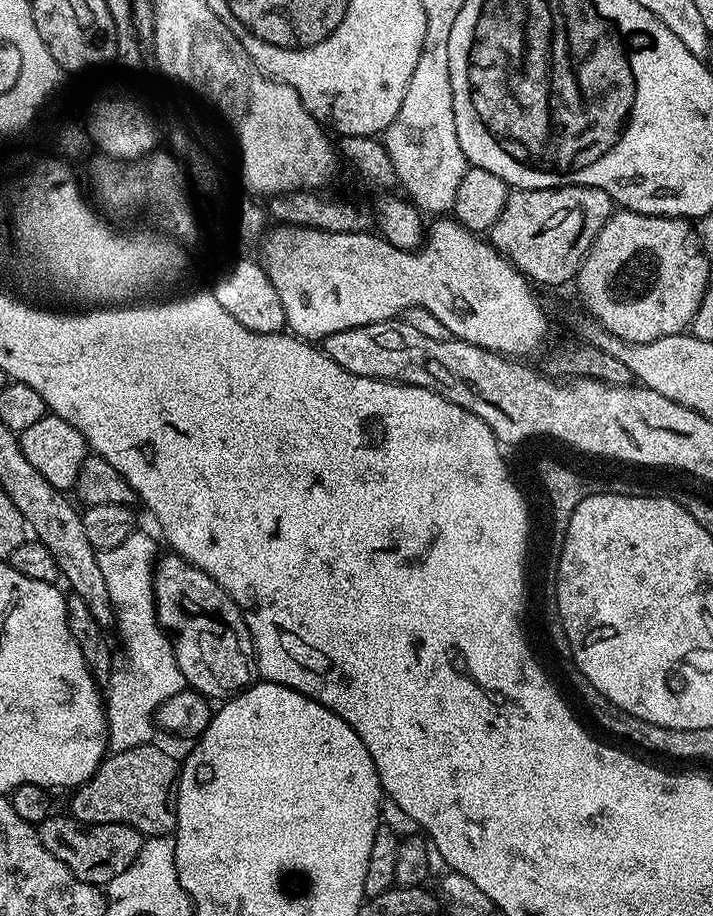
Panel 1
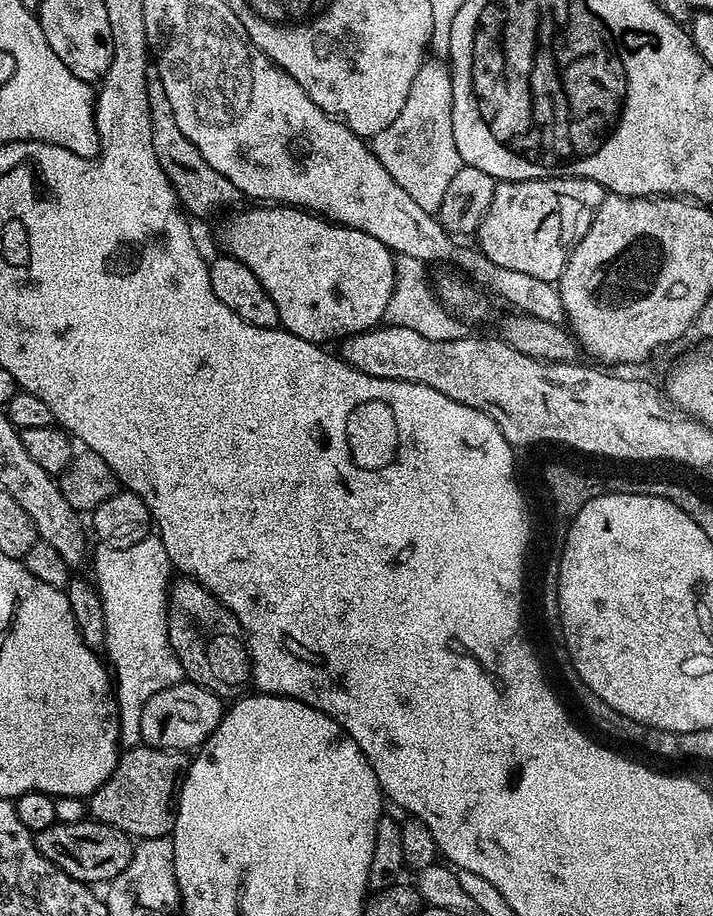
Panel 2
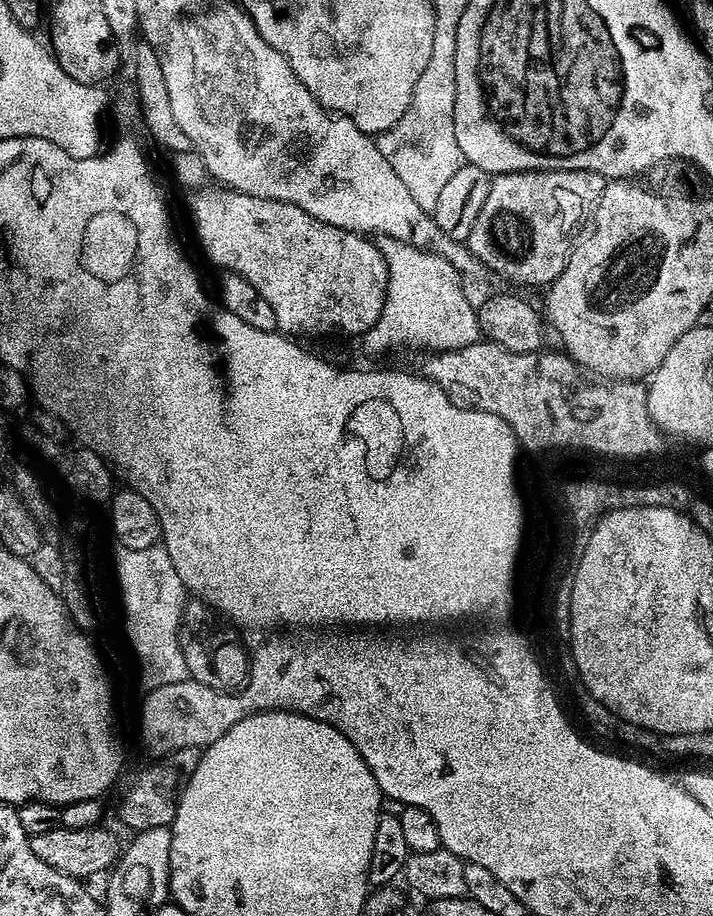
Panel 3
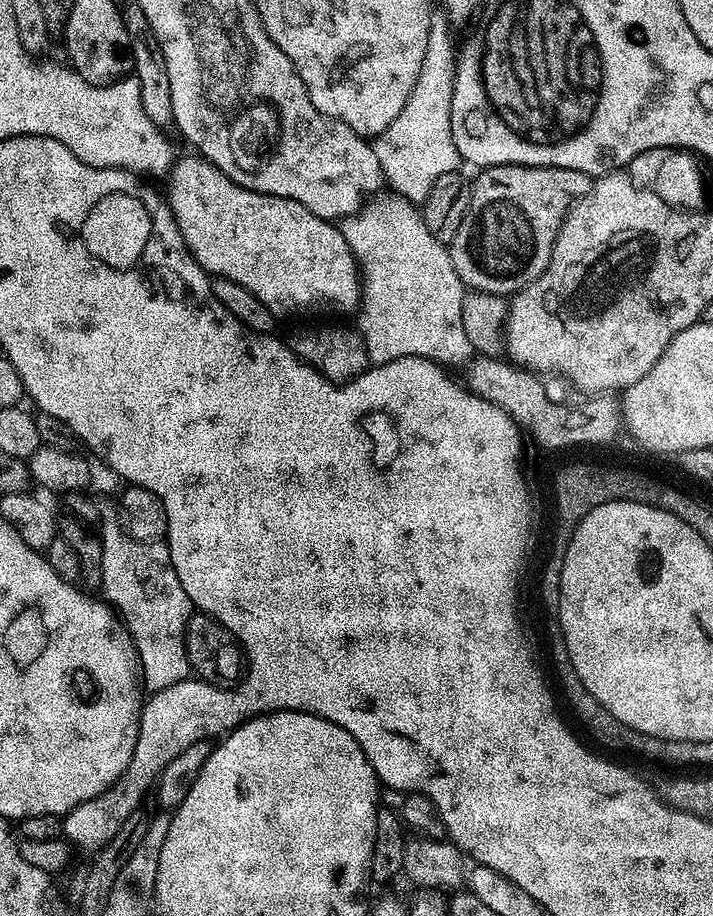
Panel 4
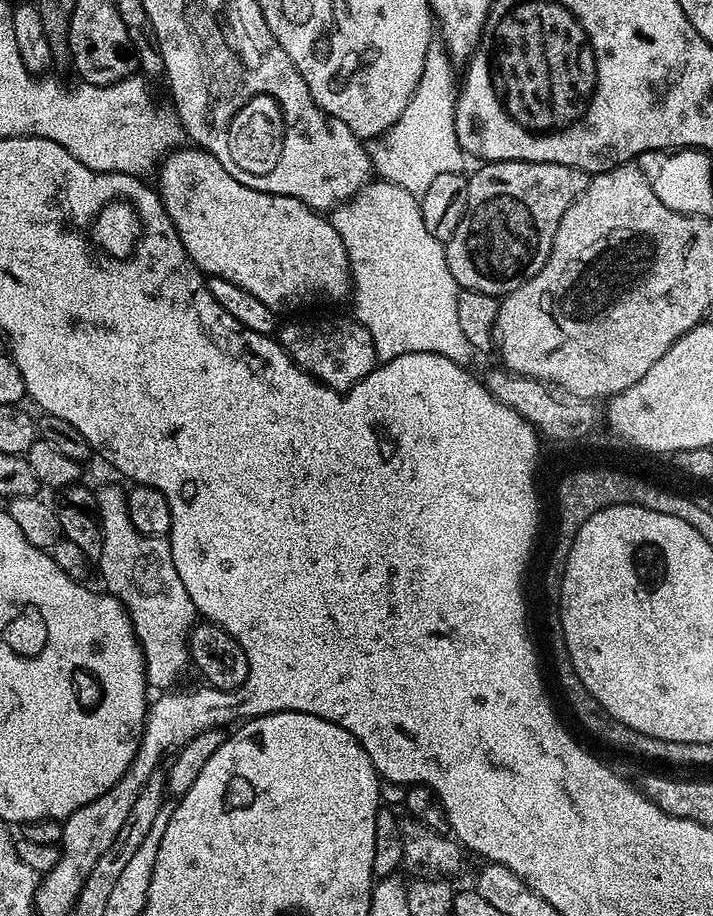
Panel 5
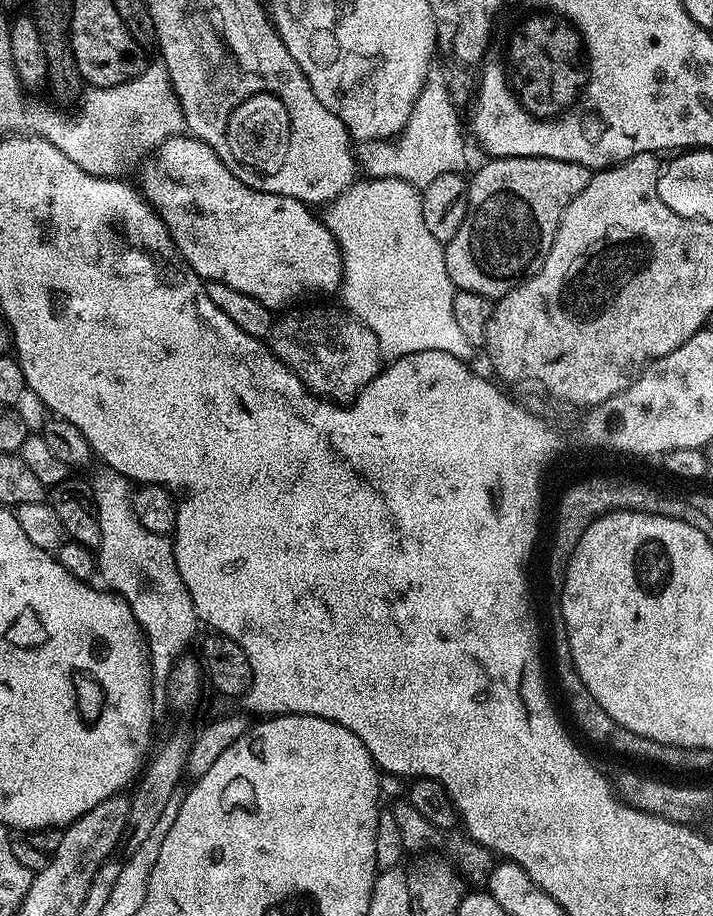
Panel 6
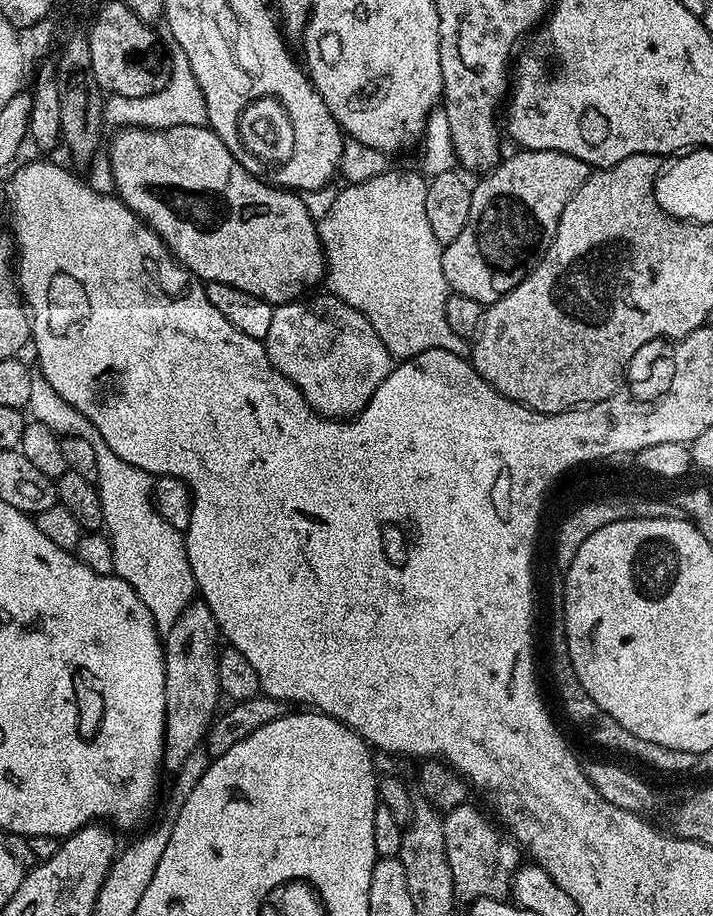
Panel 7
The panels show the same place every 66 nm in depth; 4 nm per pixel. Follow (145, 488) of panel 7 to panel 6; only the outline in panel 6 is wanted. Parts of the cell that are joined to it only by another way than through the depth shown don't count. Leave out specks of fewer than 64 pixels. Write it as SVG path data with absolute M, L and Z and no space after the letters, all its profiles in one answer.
M110 467L101 469L90 480L100 527L98 576L134 610L148 646L151 675L164 682L177 657L185 653L187 640L198 629L194 602L190 590L186 590L186 582L182 582L182 574L178 572L173 541L167 535L151 532L140 521L130 481Z

